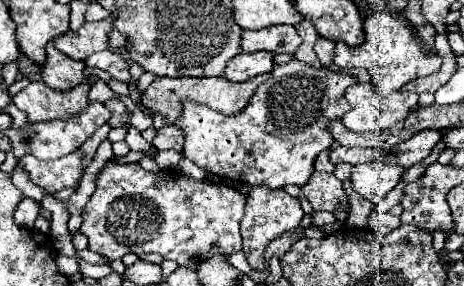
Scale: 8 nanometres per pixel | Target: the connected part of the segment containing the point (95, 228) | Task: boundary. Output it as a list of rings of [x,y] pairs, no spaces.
[[[106,162],[102,170],[96,190],[90,196],[84,208],[84,224],[80,232],[90,240],[90,250],[106,256],[108,260],[122,258],[126,254],[148,254],[156,252],[162,258],[170,258],[180,266],[196,268],[196,260],[206,260],[216,254],[232,254],[242,250],[240,236],[240,220],[244,216],[246,198],[224,184],[216,184],[212,180],[192,180],[188,176],[180,176],[174,172],[166,172],[164,178],[140,168],[138,164],[114,164]]]

